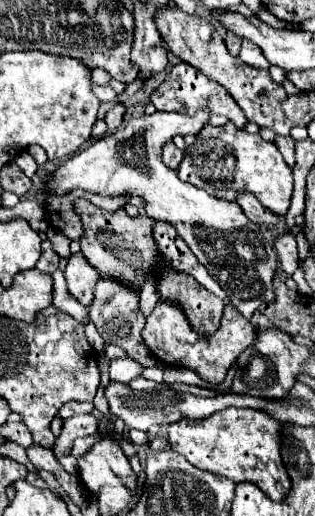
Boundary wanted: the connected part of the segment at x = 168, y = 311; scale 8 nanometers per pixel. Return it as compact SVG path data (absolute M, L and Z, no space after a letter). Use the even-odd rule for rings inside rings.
M159 301L157 309L153 309L153 313L147 317L147 323L143 329L143 341L159 361L167 365L193 369L209 383L223 383L231 363L247 347L255 345L255 339L257 339L257 331L253 329L253 325L235 307L227 307L227 305L223 311L223 321L217 333L213 333L211 337L199 337L191 329L191 325L187 325L187 317L183 317L181 309L175 305L167 305L165 301Z

